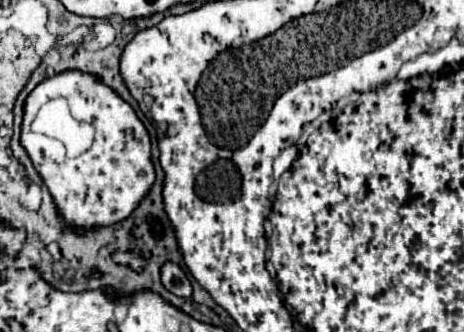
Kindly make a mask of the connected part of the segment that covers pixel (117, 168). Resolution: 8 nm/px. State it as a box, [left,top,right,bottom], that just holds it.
[21,70,157,218]

